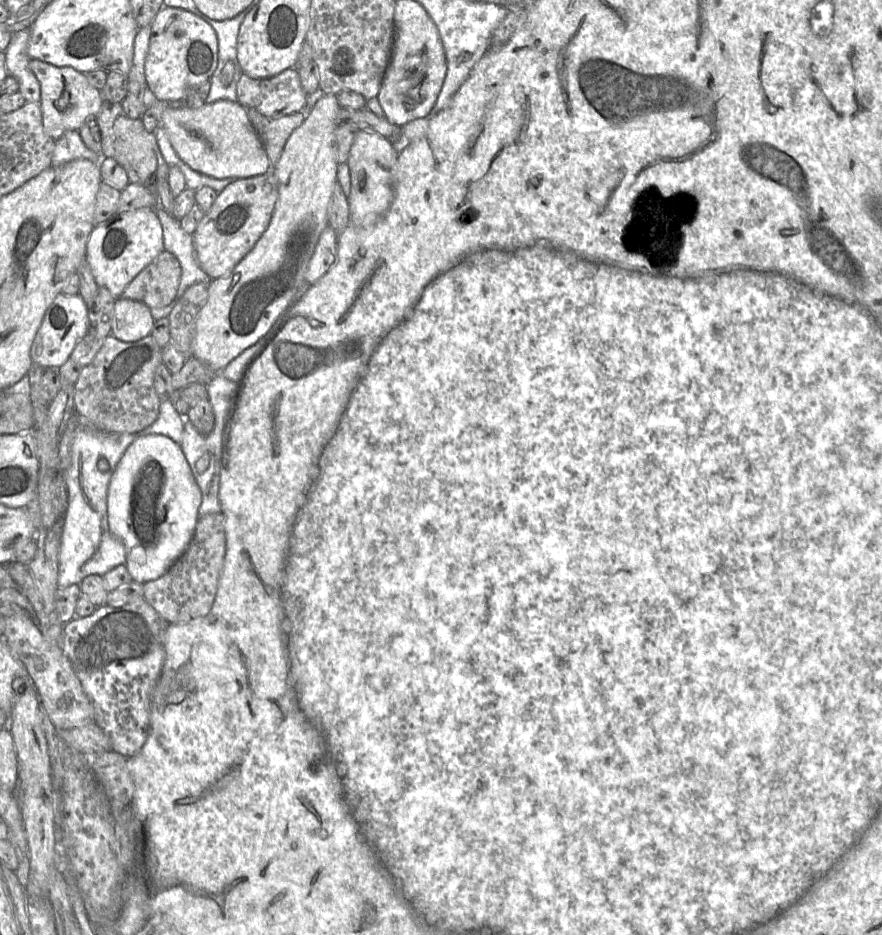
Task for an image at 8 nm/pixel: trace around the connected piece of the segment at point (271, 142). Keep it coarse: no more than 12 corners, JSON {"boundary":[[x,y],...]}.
{"boundary":[[253,108],[248,117],[271,165],[277,163],[306,111],[277,118]]}

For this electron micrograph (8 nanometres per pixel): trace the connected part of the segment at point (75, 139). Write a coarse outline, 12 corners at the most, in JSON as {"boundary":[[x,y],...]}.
{"boundary":[[68,130],[55,141],[52,166],[77,159],[99,162],[79,131]]}

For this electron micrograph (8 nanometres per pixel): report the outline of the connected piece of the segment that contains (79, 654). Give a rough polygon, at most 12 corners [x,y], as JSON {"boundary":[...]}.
{"boundary":[[144,597],[63,624],[110,751],[147,740],[167,624]]}

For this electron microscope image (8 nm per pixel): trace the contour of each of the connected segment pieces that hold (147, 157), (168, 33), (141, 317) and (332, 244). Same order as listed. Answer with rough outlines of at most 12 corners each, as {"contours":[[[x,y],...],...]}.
{"contours":[[[121,103],[95,116],[102,157],[147,187],[164,159],[155,134]],[[163,7],[144,71],[159,101],[181,100],[217,67],[214,28]],[[120,296],[111,335],[134,342],[155,320],[142,302]],[[322,232],[306,272],[317,282],[337,262],[337,237]]]}

